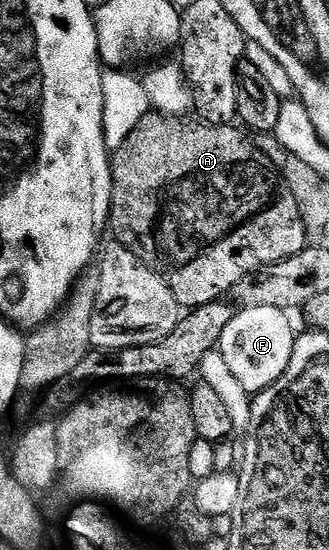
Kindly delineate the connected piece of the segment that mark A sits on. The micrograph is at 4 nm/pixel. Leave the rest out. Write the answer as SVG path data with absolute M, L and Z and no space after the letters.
M151 112L145 114L128 132L128 140L120 144L114 151L110 160L110 168L114 171L114 187L112 188L112 234L121 245L126 246L146 266L151 267L154 273L159 274L170 286L179 307L193 308L203 306L209 302L219 301L223 296L233 291L234 285L253 270L262 266L271 266L274 262L284 260L288 256L296 256L300 251L307 249L306 229L304 220L300 216L300 208L296 208L296 196L288 188L288 184L278 174L278 169L264 156L264 152L253 141L250 142L241 134L243 131L237 125L227 124L216 126L213 122L197 120L189 122L186 116L171 116Z

